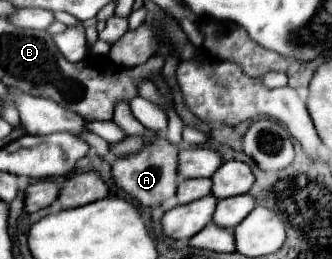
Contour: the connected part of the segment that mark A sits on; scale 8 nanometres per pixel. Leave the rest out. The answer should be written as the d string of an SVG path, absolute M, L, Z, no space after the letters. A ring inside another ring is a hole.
M154 138L154 142L146 146L142 152L126 158L116 158L111 172L114 184L122 192L132 196L140 206L150 208L154 204L162 204L166 198L176 194L178 186L176 164L178 164L178 146L170 144L166 138Z

